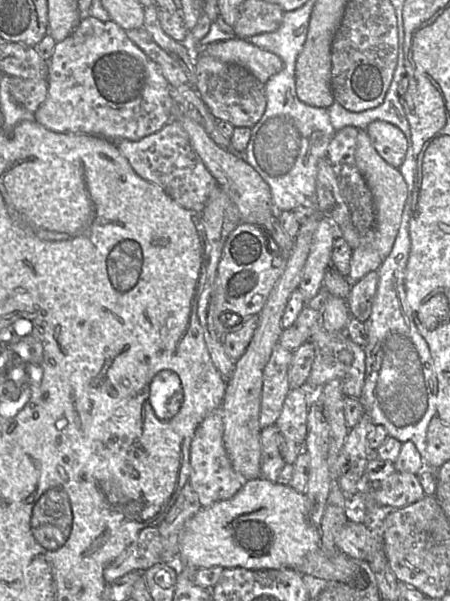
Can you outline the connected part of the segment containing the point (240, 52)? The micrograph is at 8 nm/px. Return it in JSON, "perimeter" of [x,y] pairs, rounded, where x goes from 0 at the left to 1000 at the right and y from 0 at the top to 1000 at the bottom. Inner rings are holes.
{"perimeter":[[[540,63],[469,72],[431,87],[431,93],[447,90],[531,108],[584,140],[629,113],[629,101],[618,92],[560,75]]]}

